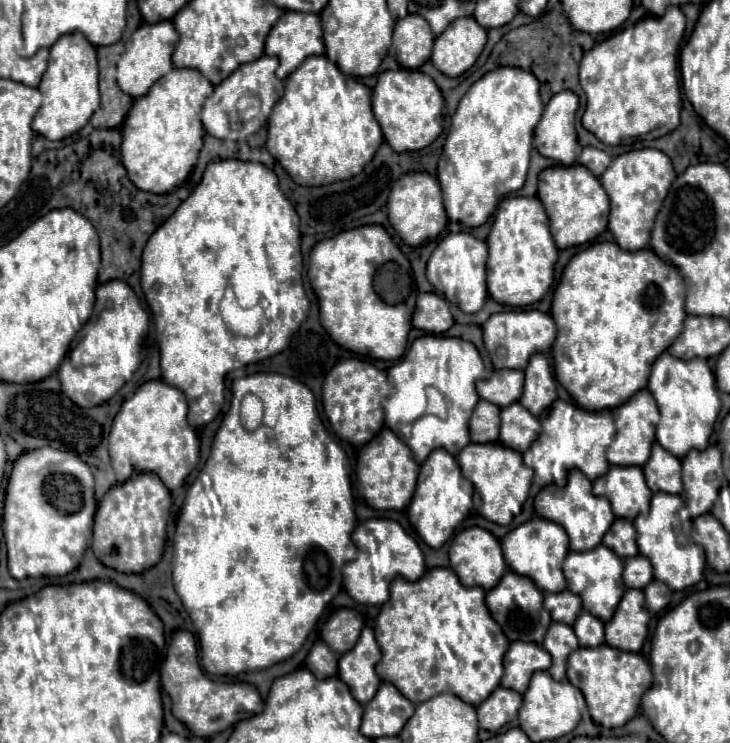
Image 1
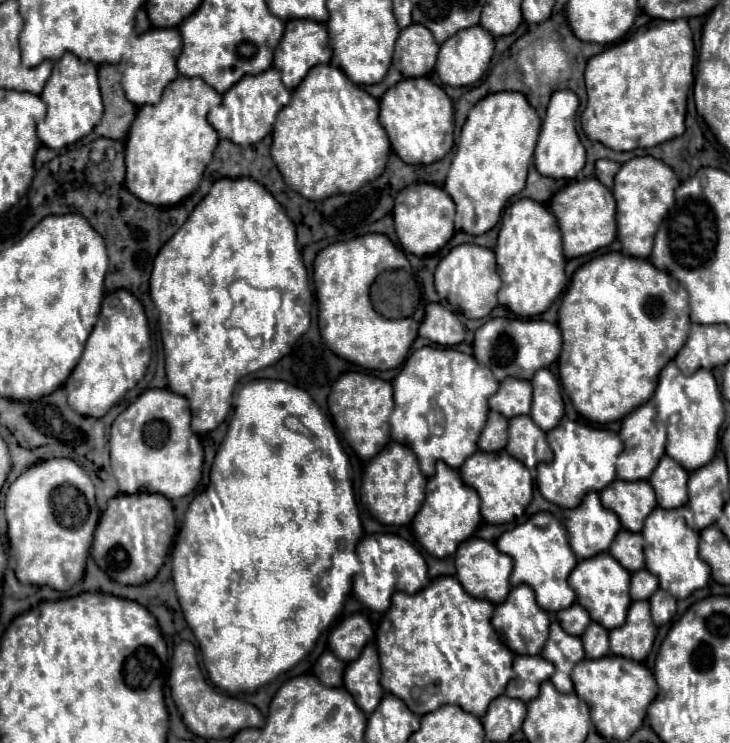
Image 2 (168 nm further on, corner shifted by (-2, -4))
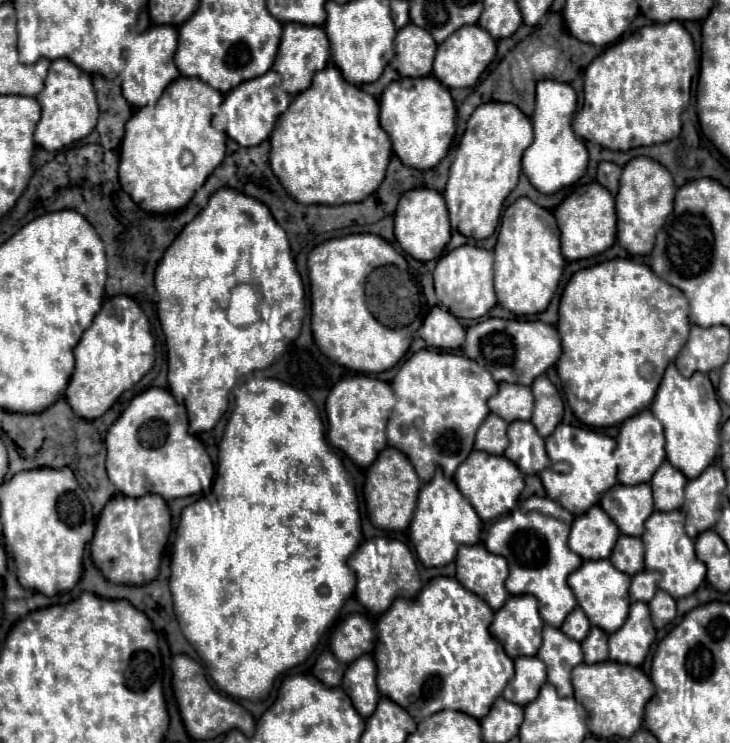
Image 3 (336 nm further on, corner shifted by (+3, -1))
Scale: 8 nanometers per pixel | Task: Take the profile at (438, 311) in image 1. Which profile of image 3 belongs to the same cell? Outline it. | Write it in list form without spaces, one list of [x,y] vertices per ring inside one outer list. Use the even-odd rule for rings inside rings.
[[[438,305],[430,309],[422,327],[418,329],[418,335],[430,347],[438,349],[458,349],[464,343],[464,327],[450,311]]]

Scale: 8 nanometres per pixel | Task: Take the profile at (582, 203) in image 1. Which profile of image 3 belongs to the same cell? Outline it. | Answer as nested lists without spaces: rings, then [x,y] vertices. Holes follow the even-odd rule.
[[[588,183],[578,187],[572,195],[568,195],[556,209],[554,217],[560,227],[562,239],[562,255],[568,261],[586,259],[606,251],[616,239],[616,211],[614,211],[614,197],[606,187],[600,183]]]

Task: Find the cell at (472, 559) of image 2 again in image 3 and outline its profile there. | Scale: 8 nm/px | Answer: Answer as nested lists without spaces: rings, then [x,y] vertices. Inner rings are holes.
[[[482,543],[466,545],[456,555],[456,579],[494,611],[508,599],[504,581],[508,577],[508,563],[502,555],[490,553]]]

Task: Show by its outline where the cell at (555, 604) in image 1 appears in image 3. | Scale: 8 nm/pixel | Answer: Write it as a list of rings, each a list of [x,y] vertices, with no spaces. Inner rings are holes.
[[[576,607],[568,617],[566,617],[566,621],[562,623],[562,633],[566,633],[568,637],[572,637],[572,639],[576,639],[576,641],[582,641],[584,637],[586,637],[586,633],[588,633],[588,629],[590,629],[590,621],[586,619],[586,613],[580,609],[580,607]]]

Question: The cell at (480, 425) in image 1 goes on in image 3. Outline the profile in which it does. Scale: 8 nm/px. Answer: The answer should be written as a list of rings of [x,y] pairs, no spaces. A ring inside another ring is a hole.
[[[490,413],[476,433],[474,449],[480,449],[480,451],[492,453],[492,455],[502,455],[506,449],[506,443],[508,443],[506,427],[508,427],[508,423],[504,419]]]

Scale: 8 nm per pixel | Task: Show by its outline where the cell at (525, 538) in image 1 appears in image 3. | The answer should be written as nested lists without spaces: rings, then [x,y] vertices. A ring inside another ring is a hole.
[[[530,497],[526,499],[516,513],[508,513],[494,521],[486,535],[486,549],[494,555],[502,555],[510,563],[510,575],[506,579],[506,589],[512,595],[530,593],[538,599],[538,611],[544,623],[560,627],[562,619],[576,607],[574,593],[570,591],[566,579],[578,563],[580,555],[568,549],[568,533],[574,515],[554,503],[548,497]]]

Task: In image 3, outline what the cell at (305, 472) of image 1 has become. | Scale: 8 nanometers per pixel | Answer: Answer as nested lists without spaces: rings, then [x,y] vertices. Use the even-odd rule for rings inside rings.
[[[252,377],[246,383],[240,385],[238,382],[234,386],[229,396],[229,403],[230,418],[226,431],[224,431],[224,437],[218,445],[218,483],[220,485],[214,485],[214,495],[222,509],[222,523],[214,519],[210,503],[204,497],[194,501],[192,505],[184,507],[170,557],[169,588],[172,591],[174,613],[180,623],[180,629],[184,633],[184,637],[190,641],[190,645],[194,645],[207,674],[214,679],[218,689],[226,691],[234,699],[258,701],[268,695],[268,691],[274,685],[274,679],[282,671],[296,667],[312,653],[320,635],[336,621],[344,601],[352,595],[354,583],[356,583],[354,573],[348,569],[348,557],[354,553],[356,547],[360,547],[368,540],[358,529],[360,513],[358,503],[356,503],[354,485],[350,483],[348,473],[346,473],[338,453],[328,445],[320,413],[318,413],[314,401],[304,391],[298,391],[278,379]]]

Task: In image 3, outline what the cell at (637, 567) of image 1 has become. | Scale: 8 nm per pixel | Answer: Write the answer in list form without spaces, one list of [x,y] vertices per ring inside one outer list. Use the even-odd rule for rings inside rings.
[[[640,571],[640,573],[636,573],[632,577],[632,583],[630,583],[630,599],[648,603],[654,597],[654,591],[658,589],[656,581],[658,581],[656,571]]]

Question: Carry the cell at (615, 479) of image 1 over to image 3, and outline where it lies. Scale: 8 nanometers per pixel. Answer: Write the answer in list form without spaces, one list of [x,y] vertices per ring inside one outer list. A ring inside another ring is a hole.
[[[648,483],[640,485],[614,485],[600,499],[600,507],[618,523],[624,535],[642,535],[644,521],[654,511],[652,491]]]

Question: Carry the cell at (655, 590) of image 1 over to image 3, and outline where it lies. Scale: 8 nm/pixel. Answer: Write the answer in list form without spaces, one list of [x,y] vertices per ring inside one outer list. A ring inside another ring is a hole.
[[[662,589],[656,591],[654,599],[648,603],[652,613],[652,623],[656,629],[662,629],[676,617],[676,601]]]

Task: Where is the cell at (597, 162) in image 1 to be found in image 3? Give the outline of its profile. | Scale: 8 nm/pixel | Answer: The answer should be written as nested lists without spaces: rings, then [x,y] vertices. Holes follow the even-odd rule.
[[[604,161],[604,163],[598,165],[596,181],[602,183],[612,195],[616,195],[616,191],[618,191],[618,175],[620,175],[620,171],[622,171],[622,169],[620,169],[616,163],[608,163],[608,161]]]

